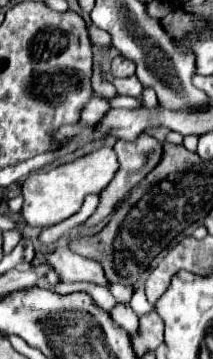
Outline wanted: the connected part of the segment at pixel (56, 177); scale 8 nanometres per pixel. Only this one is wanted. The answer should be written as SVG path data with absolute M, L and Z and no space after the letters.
M101 147L71 163L59 165L51 171L31 173L23 181L23 197L25 197L25 205L21 209L23 221L31 227L49 227L49 225L69 219L81 209L83 199L87 195L101 193L103 187L107 187L107 183L115 177L117 169L119 169L119 161L117 161L115 151L111 147Z

